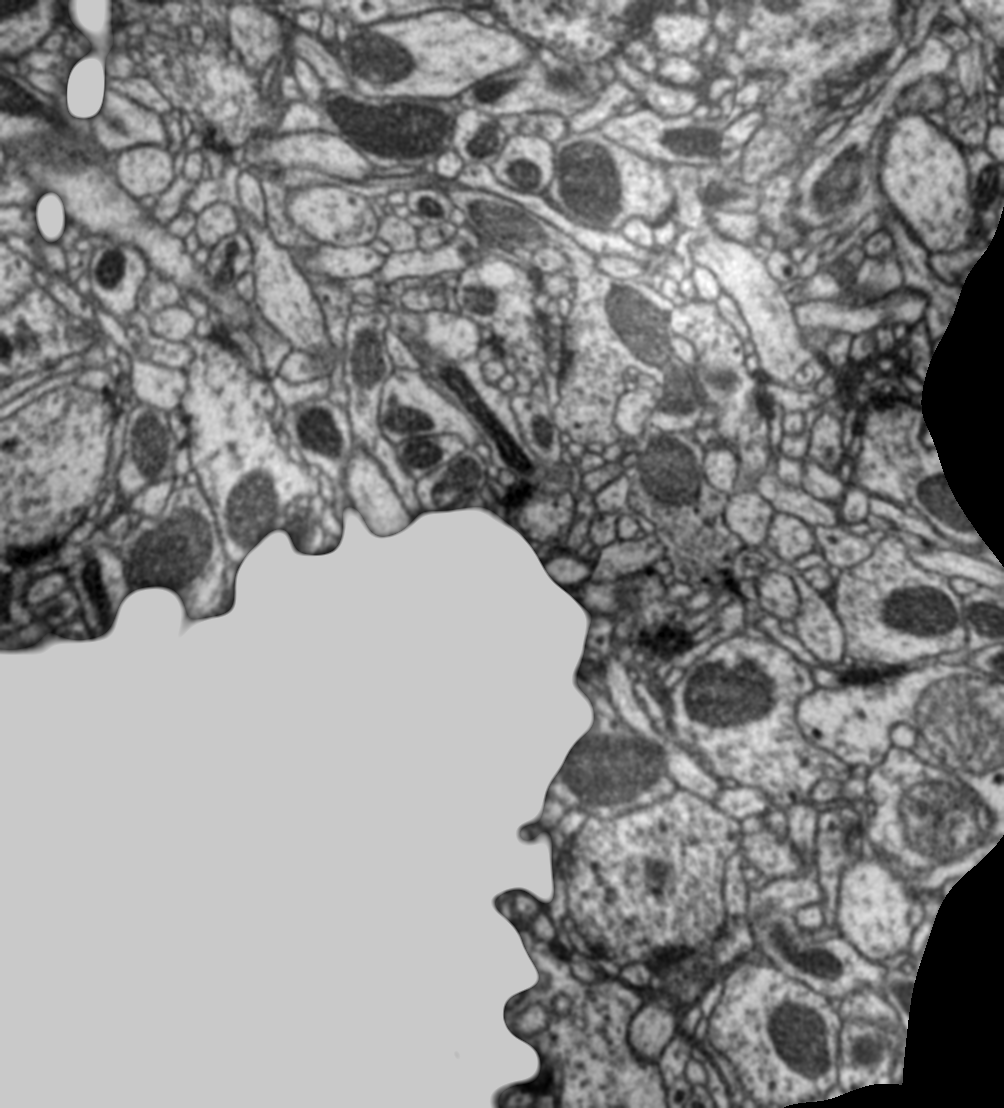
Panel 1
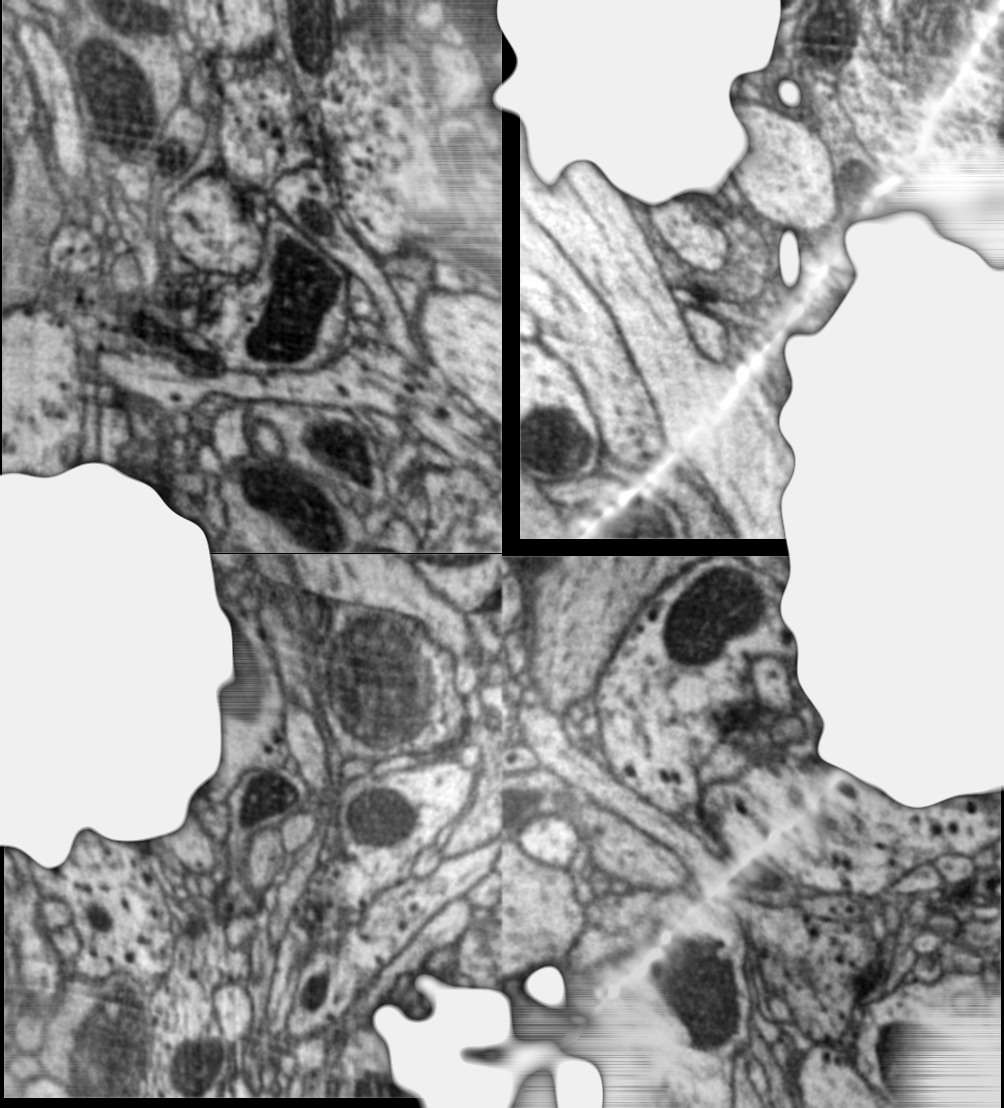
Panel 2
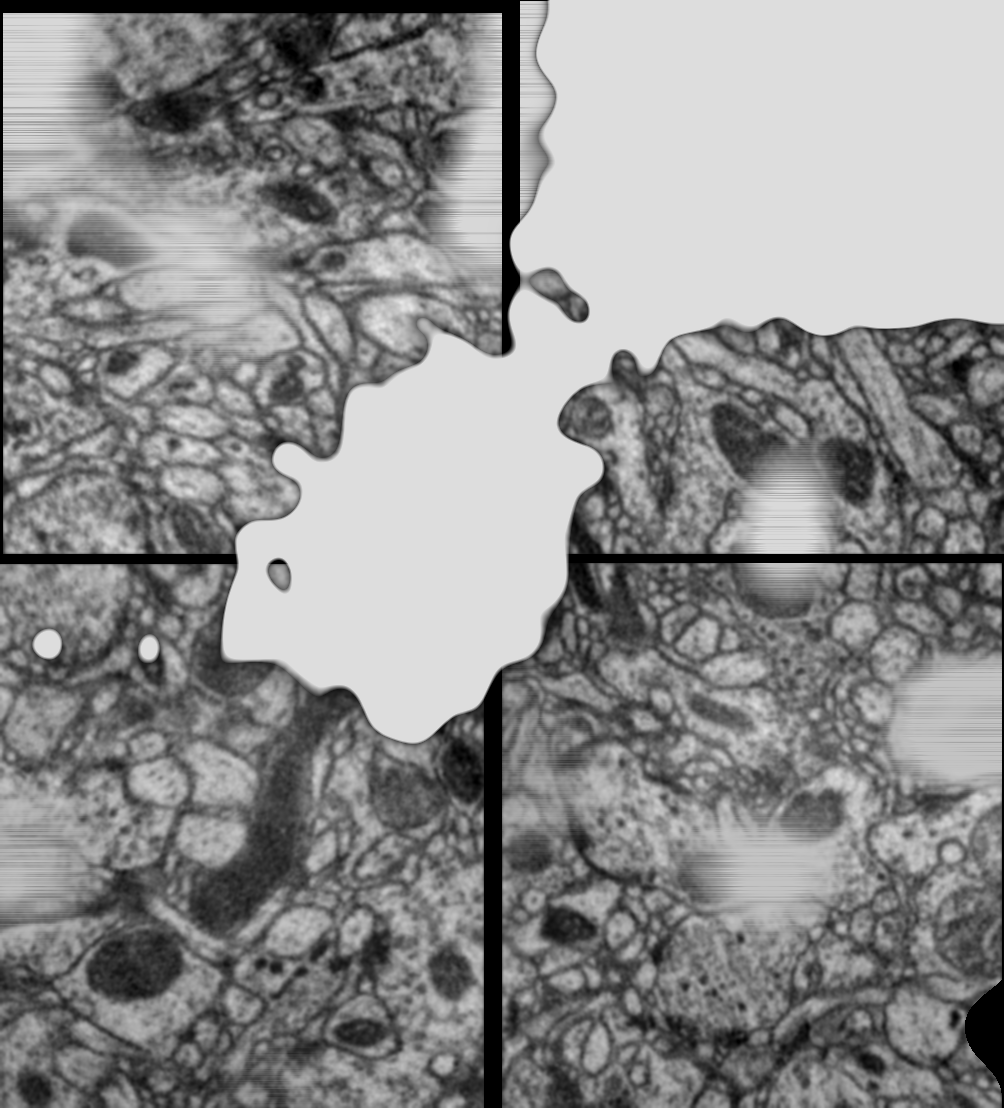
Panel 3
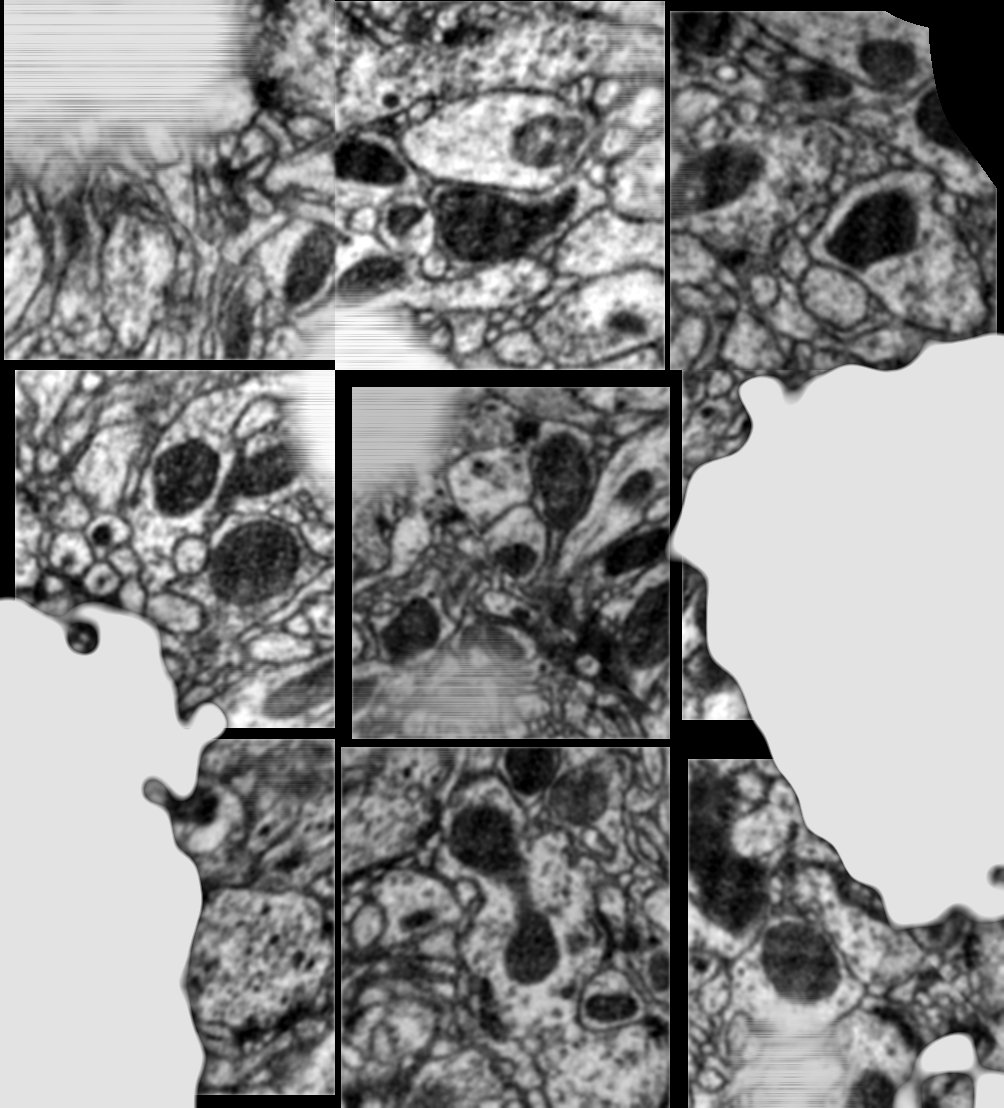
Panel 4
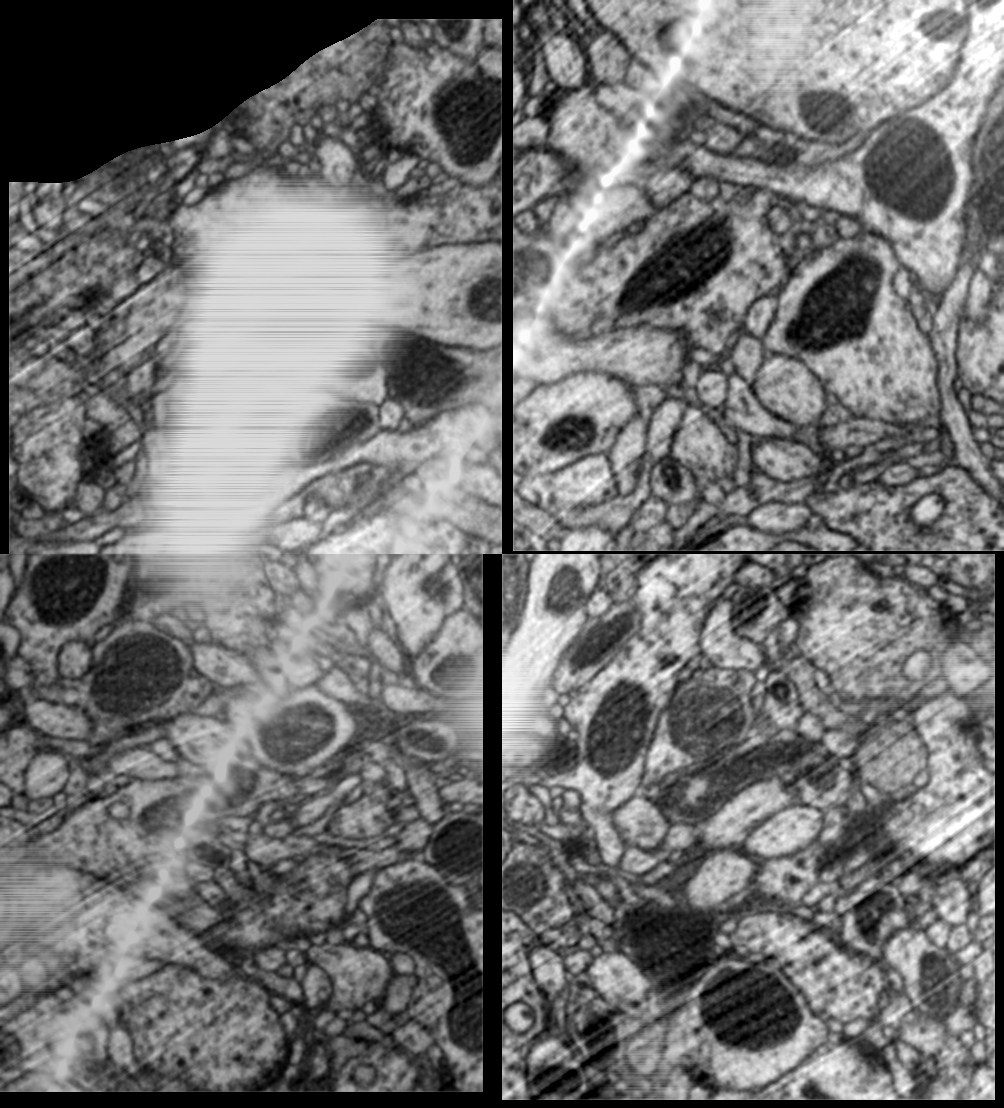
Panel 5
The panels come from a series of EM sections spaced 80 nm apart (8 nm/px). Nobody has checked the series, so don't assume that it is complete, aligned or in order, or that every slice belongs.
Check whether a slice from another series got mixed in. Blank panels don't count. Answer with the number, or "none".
2

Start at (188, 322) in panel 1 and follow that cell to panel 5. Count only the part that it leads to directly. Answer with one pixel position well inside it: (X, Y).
(776, 517)

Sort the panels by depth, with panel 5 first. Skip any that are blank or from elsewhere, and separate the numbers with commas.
5, 4, 3, 1

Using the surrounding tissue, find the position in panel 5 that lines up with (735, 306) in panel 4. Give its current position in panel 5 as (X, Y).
(680, 403)

